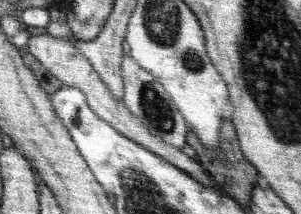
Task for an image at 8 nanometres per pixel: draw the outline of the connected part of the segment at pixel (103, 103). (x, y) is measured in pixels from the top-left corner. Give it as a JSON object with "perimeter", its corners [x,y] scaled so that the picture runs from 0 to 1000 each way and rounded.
{"perimeter":[[[156,154],[100,173],[76,238],[106,252],[183,364],[193,364],[216,402],[236,402],[266,411],[279,444],[289,453],[292,486],[306,500],[306,519],[322,542],[336,547],[336,561],[352,561],[359,575],[392,607],[409,636],[432,645],[442,664],[475,682],[508,710],[508,724],[528,729],[535,748],[575,766],[575,776],[598,785],[608,804],[618,804],[628,822],[638,822],[664,850],[671,869],[688,879],[721,883],[701,822],[691,804],[651,757],[615,729],[615,720],[588,687],[548,673],[548,659],[525,636],[502,626],[495,603],[375,439],[326,336],[309,318],[309,304],[243,215],[233,192],[203,187],[199,178],[169,168]]]}

